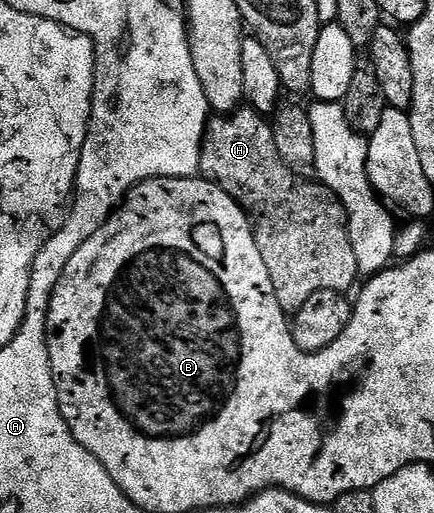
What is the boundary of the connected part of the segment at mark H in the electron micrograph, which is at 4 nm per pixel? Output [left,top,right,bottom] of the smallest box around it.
[199,107,360,315]

